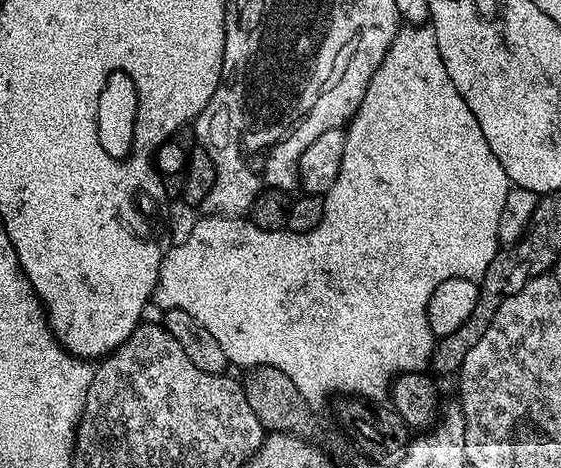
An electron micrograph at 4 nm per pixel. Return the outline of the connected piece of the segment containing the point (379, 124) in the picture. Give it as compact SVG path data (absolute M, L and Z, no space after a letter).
M404 24L404 25L401 25L401 27L400 27L400 29L399 29L399 30L397 30L397 32L396 32L396 35L395 35L395 36L394 36L394 40L393 40L393 41L392 41L392 43L391 43L391 44L390 44L390 48L389 48L389 49L388 49L388 51L387 51L387 52L386 52L386 56L385 56L385 57L384 57L384 59L383 59L383 60L382 60L382 64L378 64L378 72L374 72L374 76L373 76L373 77L372 77L372 79L371 79L371 80L370 80L370 84L369 84L369 85L368 85L368 87L367 87L367 88L366 88L366 96L362 96L362 104L361 104L361 105L360 105L360 107L359 107L359 108L358 108L358 112L357 112L357 113L356 113L356 114L355 114L355 116L354 116L354 117L352 117L352 121L351 121L351 122L349 122L349 123L347 123L347 126L346 126L346 150L345 150L345 151L344 151L344 152L342 152L342 168L338 168L338 176L337 176L337 177L336 177L336 182L335 182L335 184L333 184L333 186L332 186L332 187L331 187L331 188L330 188L330 189L328 189L328 193L327 193L327 194L325 194L325 195L323 195L323 200L324 200L324 211L323 211L323 212L322 212L322 220L321 220L321 221L320 221L320 227L318 227L318 228L317 228L317 229L316 229L316 230L312 230L312 231L310 231L310 233L309 233L309 234L293 234L293 233L292 233L292 231L291 231L291 230L289 230L289 229L287 229L287 228L285 228L285 229L283 229L283 230L263 230L263 229L262 229L262 228L258 228L258 227L257 227L257 226L256 226L256 225L254 225L254 224L253 224L253 222L252 222L252 221L251 221L251 220L249 220L249 219L248 219L248 218L247 218L247 217L244 217L244 216L241 216L241 217L238 217L238 218L223 218L223 217L222 217L222 216L221 216L221 215L220 215L220 214L208 214L208 215L207 215L207 216L203 216L203 217L204 217L204 218L200 218L200 219L198 219L198 220L197 220L197 222L196 222L196 223L194 223L194 224L193 224L193 226L192 226L192 227L190 227L190 228L189 228L189 230L188 230L188 235L186 235L186 236L185 236L185 238L184 238L184 239L182 239L182 240L181 240L181 242L180 242L180 243L178 243L178 244L177 244L177 246L176 246L176 243L175 243L175 244L172 244L172 245L169 245L169 247L168 247L168 249L167 249L167 250L165 250L165 251L164 251L164 259L163 259L163 260L162 260L162 268L161 268L161 269L160 269L160 275L159 275L159 276L158 276L158 280L157 280L157 281L156 281L156 293L155 293L155 295L154 295L154 302L155 302L155 305L157 305L157 304L158 304L158 305L160 305L160 307L159 307L159 309L160 309L160 310L161 310L161 311L165 311L165 310L181 310L181 311L182 311L182 312L190 312L190 316L194 316L194 320L198 320L198 324L202 324L202 328L206 328L206 332L210 332L210 336L214 336L214 340L218 340L218 344L222 344L222 348L223 348L223 349L224 349L224 351L225 351L225 352L226 352L226 356L227 356L227 357L228 357L228 361L229 361L229 363L232 363L232 364L235 364L235 365L236 365L236 362L237 362L237 364L238 364L238 365L240 365L240 366L244 366L244 367L243 367L243 368L251 368L251 367L255 367L255 366L273 366L273 367L274 367L274 368L276 368L276 369L277 369L277 370L279 370L279 371L281 371L281 372L284 372L284 373L286 373L286 375L288 375L288 376L290 376L290 379L292 379L292 380L294 380L294 385L295 385L295 387L297 387L297 388L298 388L298 391L299 391L299 392L301 392L301 394L302 394L302 396L303 396L303 397L304 397L304 398L305 398L305 400L306 400L306 401L307 401L307 402L309 402L309 403L311 403L311 404L317 404L317 402L324 402L324 401L326 401L326 400L327 400L327 398L328 398L328 397L330 397L330 396L331 396L331 394L336 394L336 393L340 393L340 396L355 396L355 397L358 397L358 398L362 398L362 399L365 399L365 400L384 400L384 399L387 399L387 398L388 398L388 397L389 397L389 394L390 394L390 387L391 387L391 384L392 384L392 379L393 379L393 378L395 378L395 377L396 377L396 375L397 375L397 374L415 374L415 373L417 373L417 372L420 372L420 371L423 371L423 370L424 370L424 369L425 369L425 367L427 367L427 366L428 366L428 365L429 365L429 363L431 363L431 360L432 360L432 348L433 348L433 345L434 345L434 335L433 335L433 333L432 333L432 329L431 329L431 328L430 328L430 324L429 324L429 323L428 323L428 305L429 305L429 304L430 304L430 296L434 296L434 288L438 288L438 284L442 284L442 280L450 280L450 279L451 279L451 278L459 278L459 277L461 277L461 275L463 275L463 274L464 274L464 273L465 273L465 272L472 272L472 271L468 271L468 270L476 270L476 274L477 274L477 275L480 275L480 276L483 276L483 275L484 275L484 273L485 273L485 272L486 272L486 268L490 268L490 260L494 260L494 256L495 256L495 255L496 255L496 251L497 251L497 250L499 250L499 249L501 249L501 246L502 246L502 243L504 243L504 244L511 244L511 243L514 243L514 242L516 242L516 241L517 241L517 240L518 240L518 239L519 239L519 238L522 238L522 237L523 237L523 236L524 236L524 231L525 231L525 230L527 230L527 228L528 228L528 221L529 221L529 220L531 220L531 218L532 218L532 213L533 213L533 212L534 212L534 208L535 208L535 207L536 207L536 204L537 204L537 201L538 201L538 198L537 198L537 195L534 195L534 194L532 194L532 193L531 193L531 192L530 192L530 191L529 191L529 190L521 190L521 189L519 189L519 188L512 188L512 189L510 189L510 183L509 183L509 181L508 181L508 177L507 177L507 176L506 176L506 171L505 171L505 170L503 170L503 168L502 168L502 164L498 164L498 156L494 156L494 152L490 152L490 144L486 144L486 136L482 136L482 128L478 128L478 120L474 120L474 112L470 112L470 108L469 108L469 107L468 107L468 105L467 105L467 104L466 104L466 100L462 100L462 96L461 96L461 95L460 95L460 93L459 93L459 92L458 92L458 88L454 88L454 84L453 84L453 83L452 83L452 81L451 81L451 80L450 80L450 76L449 76L449 75L448 75L448 73L447 73L447 72L446 72L446 64L442 64L442 56L441 56L441 55L440 55L440 53L439 53L439 52L438 52L438 40L437 40L437 39L436 39L436 33L434 33L434 32L433 32L433 30L432 30L432 27L431 27L431 25L428 25L428 24Z

